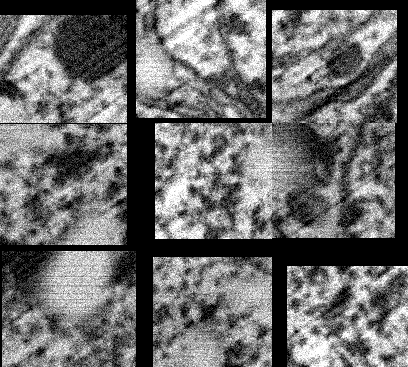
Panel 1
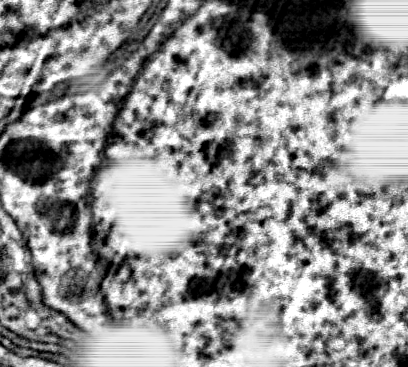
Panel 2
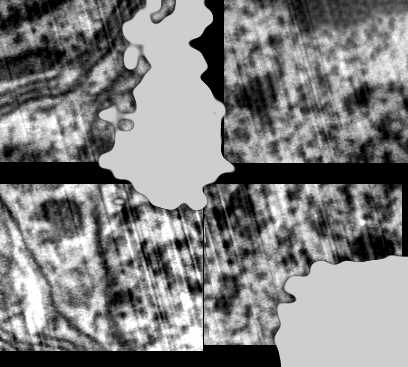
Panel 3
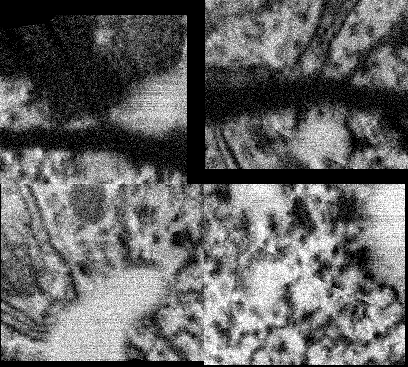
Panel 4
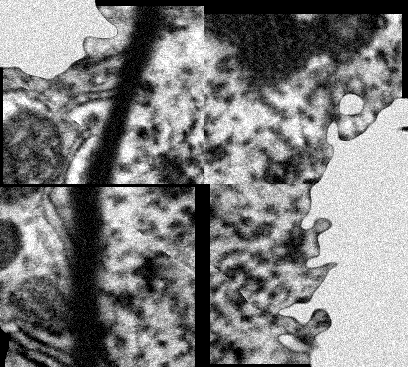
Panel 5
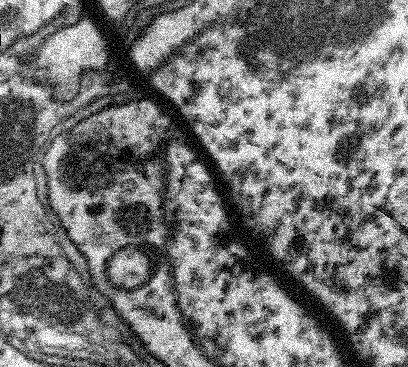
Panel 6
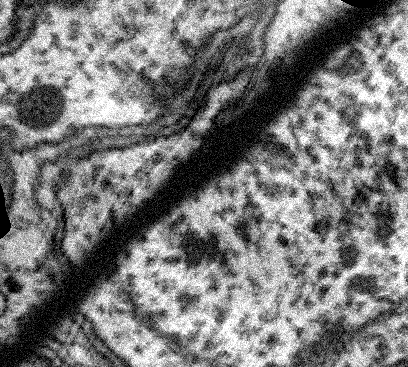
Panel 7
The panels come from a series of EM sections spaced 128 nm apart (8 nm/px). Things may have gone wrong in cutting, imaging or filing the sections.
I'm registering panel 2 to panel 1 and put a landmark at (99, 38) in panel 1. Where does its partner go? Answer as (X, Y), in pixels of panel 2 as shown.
(244, 23)

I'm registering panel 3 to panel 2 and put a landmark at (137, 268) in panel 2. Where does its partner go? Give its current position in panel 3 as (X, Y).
(136, 270)

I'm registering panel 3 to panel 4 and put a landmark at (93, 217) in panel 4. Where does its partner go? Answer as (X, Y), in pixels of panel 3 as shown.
(76, 232)

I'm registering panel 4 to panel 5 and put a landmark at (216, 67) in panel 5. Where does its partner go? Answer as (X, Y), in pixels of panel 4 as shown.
(24, 102)

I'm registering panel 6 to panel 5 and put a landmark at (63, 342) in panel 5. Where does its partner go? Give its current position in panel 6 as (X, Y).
(45, 326)

